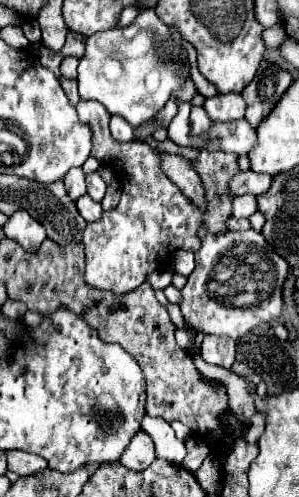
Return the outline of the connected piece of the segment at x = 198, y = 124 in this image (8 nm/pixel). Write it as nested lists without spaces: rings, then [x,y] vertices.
[[[192,108],[192,114],[190,114],[190,134],[192,136],[200,136],[200,134],[208,132],[210,126],[212,126],[212,120],[204,112],[204,108]]]

